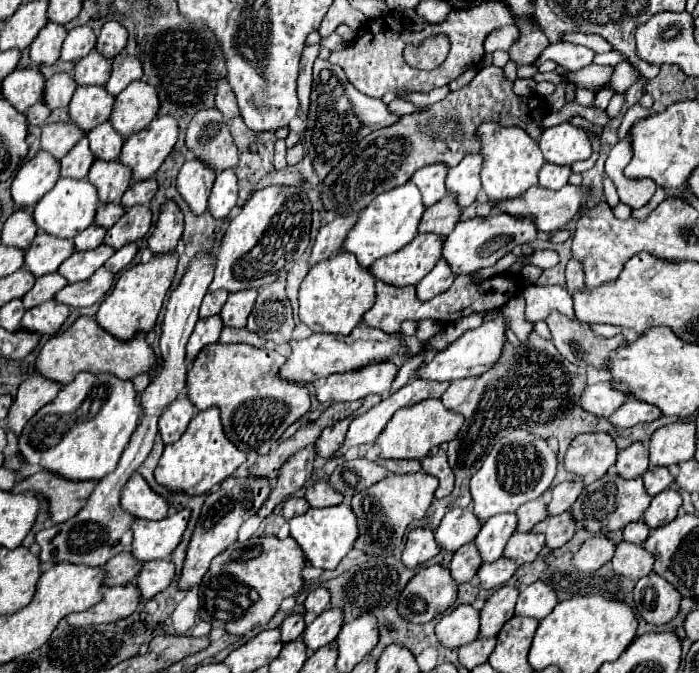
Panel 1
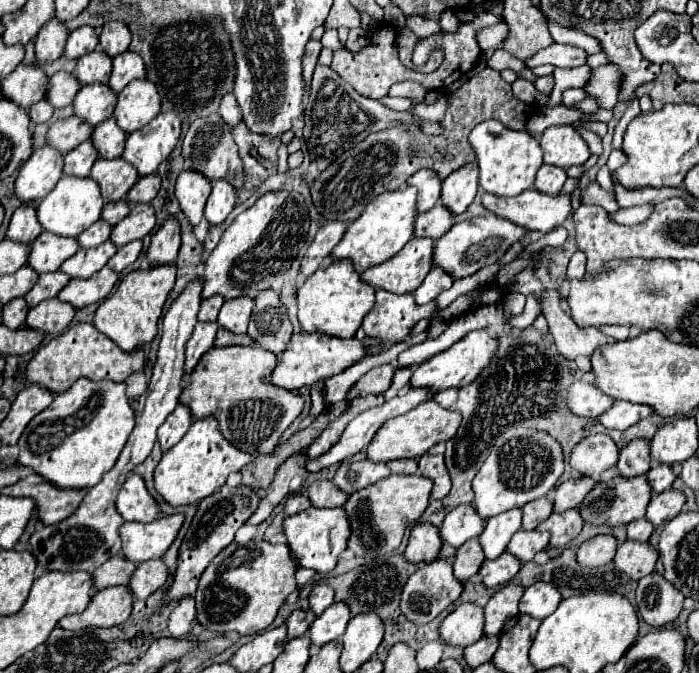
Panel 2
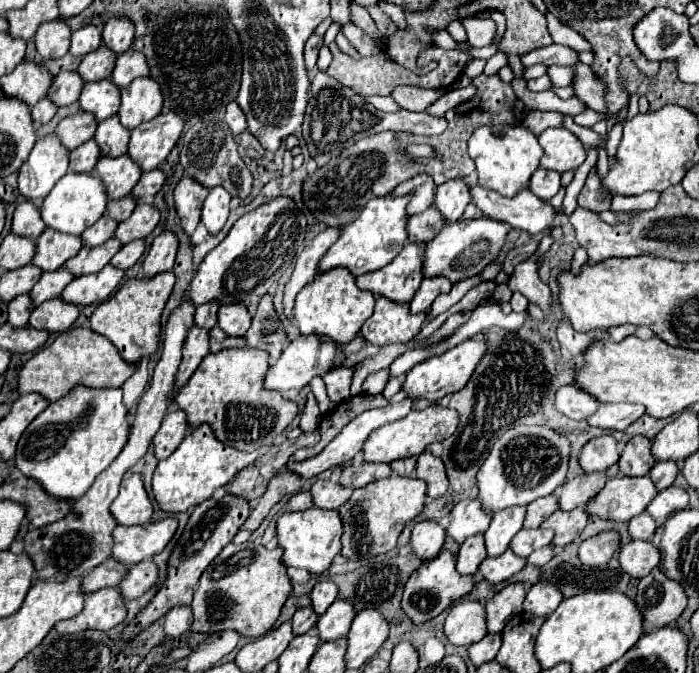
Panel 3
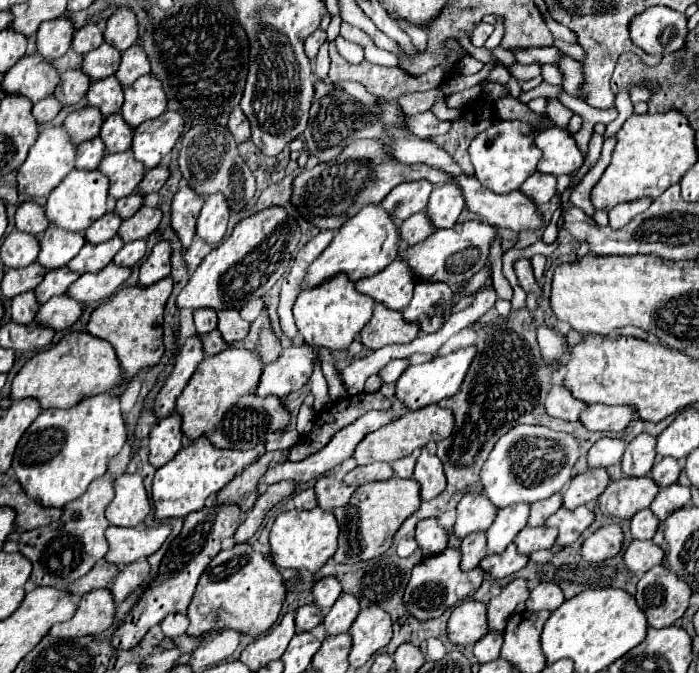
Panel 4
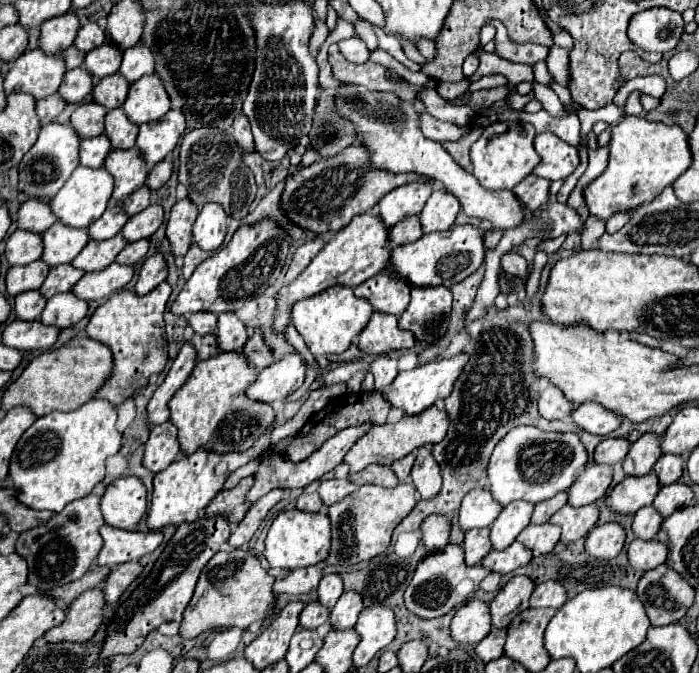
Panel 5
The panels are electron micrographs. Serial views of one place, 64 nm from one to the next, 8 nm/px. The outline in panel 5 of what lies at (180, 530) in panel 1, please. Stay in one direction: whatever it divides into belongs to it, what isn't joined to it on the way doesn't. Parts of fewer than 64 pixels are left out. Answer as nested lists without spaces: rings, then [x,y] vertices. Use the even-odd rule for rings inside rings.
[[[108,524],[100,528],[100,536],[104,540],[104,548],[98,556],[98,564],[110,568],[130,560],[140,560],[142,556],[154,552],[164,538],[160,530],[120,530]]]

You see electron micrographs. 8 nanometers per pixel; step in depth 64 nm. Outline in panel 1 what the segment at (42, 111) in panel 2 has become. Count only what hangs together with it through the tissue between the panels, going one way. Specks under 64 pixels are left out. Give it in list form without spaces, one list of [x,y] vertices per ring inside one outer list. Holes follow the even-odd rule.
[[[40,100],[40,102],[36,102],[32,108],[28,108],[26,110],[26,118],[28,118],[28,124],[44,124],[46,122],[46,118],[50,116],[50,110],[48,110],[48,106]]]

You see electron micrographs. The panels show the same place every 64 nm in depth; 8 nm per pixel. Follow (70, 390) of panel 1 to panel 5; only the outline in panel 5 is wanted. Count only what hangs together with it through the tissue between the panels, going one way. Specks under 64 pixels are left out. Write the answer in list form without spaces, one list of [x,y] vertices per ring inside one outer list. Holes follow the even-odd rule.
[[[92,398],[74,412],[50,412],[36,418],[36,422],[22,434],[10,460],[10,478],[18,490],[18,500],[36,510],[62,512],[62,508],[78,498],[84,498],[92,488],[104,480],[104,462],[122,448],[122,434],[116,430],[116,406],[104,398]]]

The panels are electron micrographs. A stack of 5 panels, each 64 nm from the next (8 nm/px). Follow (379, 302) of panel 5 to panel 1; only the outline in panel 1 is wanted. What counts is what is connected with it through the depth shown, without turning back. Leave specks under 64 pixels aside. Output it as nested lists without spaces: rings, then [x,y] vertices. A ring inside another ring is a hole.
[[[418,234],[410,244],[374,262],[370,272],[392,286],[418,284],[442,258],[444,236]]]

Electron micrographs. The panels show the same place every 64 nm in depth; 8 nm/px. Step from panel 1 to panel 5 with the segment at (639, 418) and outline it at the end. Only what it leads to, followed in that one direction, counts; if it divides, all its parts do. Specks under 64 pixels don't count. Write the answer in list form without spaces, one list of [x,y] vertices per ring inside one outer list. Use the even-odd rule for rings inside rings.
[[[592,402],[580,404],[572,412],[572,420],[580,428],[584,428],[586,432],[592,432],[592,434],[610,434],[610,432],[618,430],[622,424],[622,416],[604,408],[602,404],[592,404]]]

